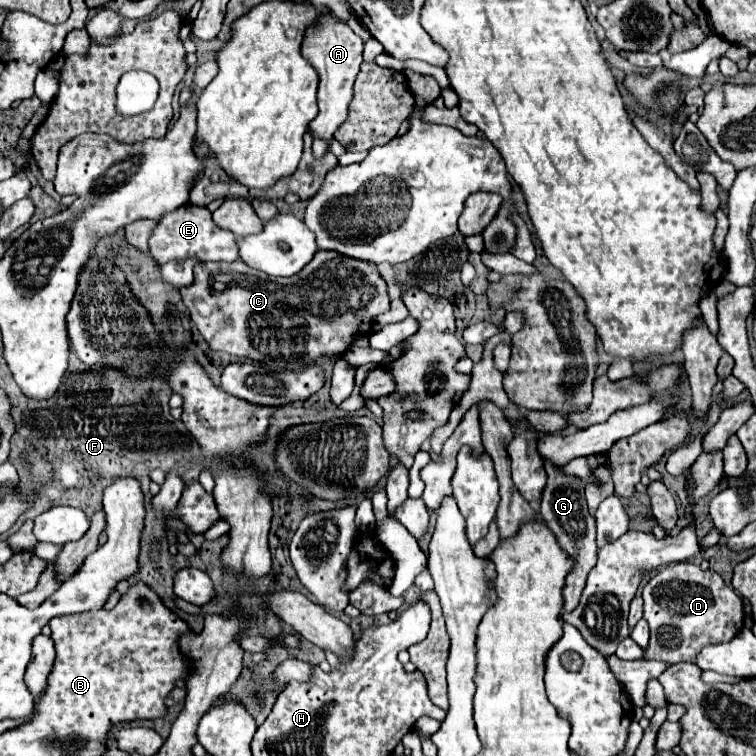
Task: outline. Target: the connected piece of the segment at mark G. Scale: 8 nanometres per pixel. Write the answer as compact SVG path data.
M546 463L546 473L548 473L548 483L544 487L542 495L542 509L540 515L548 529L556 535L560 547L568 553L568 557L574 561L572 571L568 573L568 579L564 583L564 611L572 611L578 605L580 593L586 585L586 577L590 569L596 565L596 525L594 517L588 513L586 499L584 499L584 483L578 477L564 477L560 473L560 467L554 467Z

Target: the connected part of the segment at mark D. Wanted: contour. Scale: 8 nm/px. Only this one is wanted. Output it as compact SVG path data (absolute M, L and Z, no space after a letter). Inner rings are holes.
M676 563L658 571L644 587L644 619L650 623L648 651L642 659L664 663L696 663L696 655L708 647L734 639L744 627L744 603L734 589L714 571L702 571L692 563Z

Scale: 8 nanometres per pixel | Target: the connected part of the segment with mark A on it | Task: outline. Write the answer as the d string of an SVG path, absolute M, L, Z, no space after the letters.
M322 7L314 23L304 31L302 55L306 61L310 61L310 65L318 71L320 77L320 85L318 85L320 111L308 125L314 139L312 153L316 155L316 159L322 159L328 153L330 141L334 141L334 133L348 117L348 105L352 103L352 87L362 65L362 51L364 51L364 41L348 27L346 21L336 17L328 7Z

